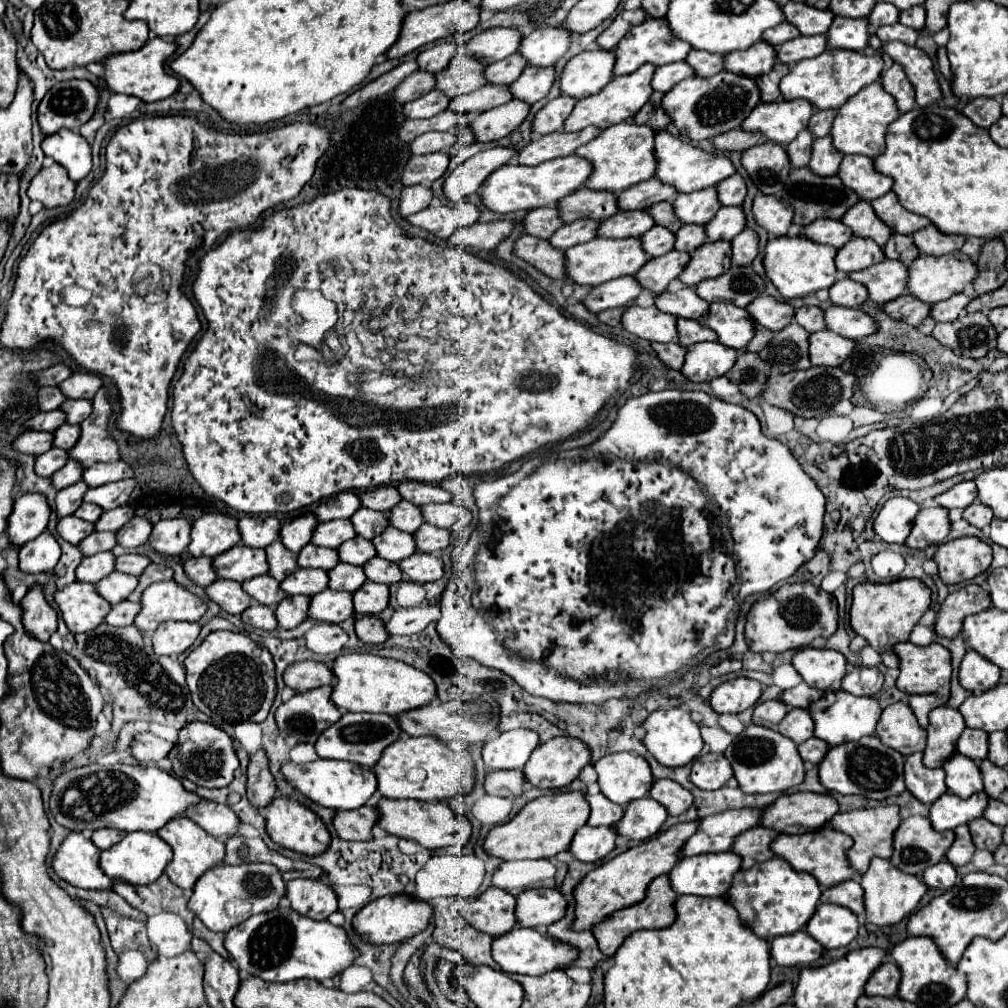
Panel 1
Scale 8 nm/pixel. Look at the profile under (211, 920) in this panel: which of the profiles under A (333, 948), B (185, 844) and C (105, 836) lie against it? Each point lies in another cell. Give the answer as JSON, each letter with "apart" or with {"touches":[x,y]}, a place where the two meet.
{"A":{"touches":[254,915]},"B":{"touches":[202,875]},"C":"apart"}

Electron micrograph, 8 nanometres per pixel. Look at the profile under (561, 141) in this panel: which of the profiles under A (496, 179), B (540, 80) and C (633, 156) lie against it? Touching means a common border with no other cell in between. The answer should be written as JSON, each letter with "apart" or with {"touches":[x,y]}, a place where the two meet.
{"A":{"touches":[545,161]},"B":"apart","C":{"touches":[587,142]}}

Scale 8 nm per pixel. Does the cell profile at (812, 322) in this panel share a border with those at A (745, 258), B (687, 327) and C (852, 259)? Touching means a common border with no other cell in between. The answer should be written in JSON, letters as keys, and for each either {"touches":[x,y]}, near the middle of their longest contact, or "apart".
{"A":"apart","B":"apart","C":"apart"}

